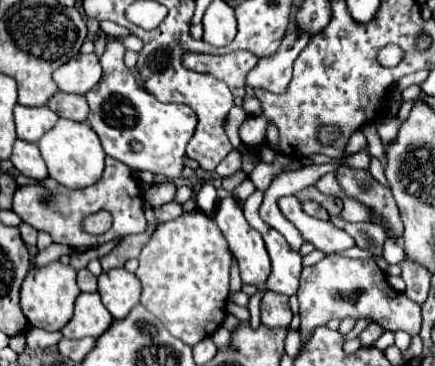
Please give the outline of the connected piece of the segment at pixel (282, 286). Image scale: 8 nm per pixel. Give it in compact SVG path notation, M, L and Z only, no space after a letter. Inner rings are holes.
M256 190L244 202L242 210L244 210L248 224L252 224L252 228L262 234L266 248L268 248L268 254L270 254L270 260L272 260L272 272L270 272L268 282L266 282L268 290L278 290L282 294L292 296L298 290L300 272L302 272L302 256L288 246L286 238L278 230L274 230L272 226L268 226L260 218L258 208L262 204L262 198L264 198L264 192Z

